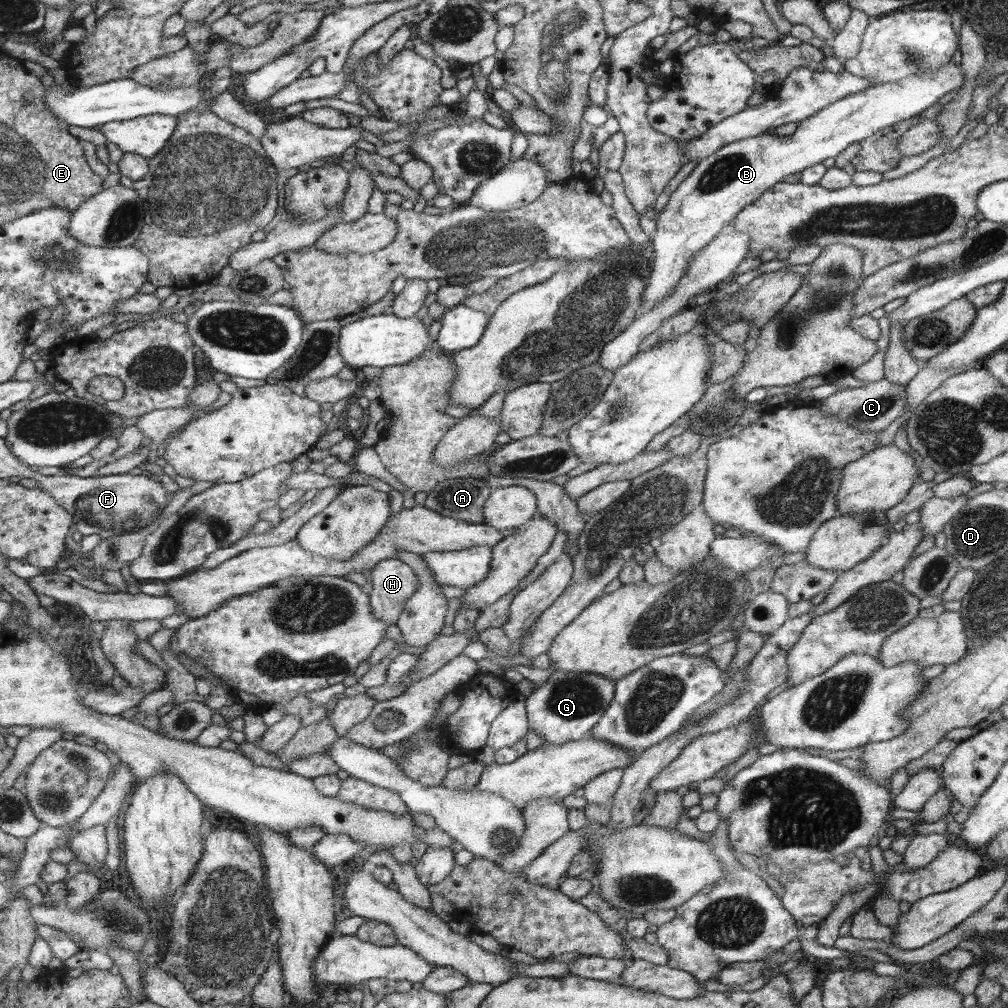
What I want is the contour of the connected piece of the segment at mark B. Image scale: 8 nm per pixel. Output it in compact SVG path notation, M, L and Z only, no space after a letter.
M954 62L946 63L944 67L940 67L940 69L932 70L932 73L924 73L924 70L920 70L916 75L910 75L910 77L906 77L906 79L901 79L900 81L896 81L896 83L889 83L884 85L874 85L873 87L866 88L866 90L862 90L862 92L858 92L856 94L850 94L850 96L846 96L846 98L842 98L842 100L838 100L838 102L834 102L829 104L826 108L820 109L816 114L809 116L806 120L800 121L798 128L788 136L778 136L777 134L772 134L771 132L766 132L764 134L760 134L758 136L752 136L750 138L744 138L742 140L736 140L734 142L730 142L726 144L726 146L720 148L718 151L714 152L714 154L704 158L702 161L698 163L698 166L694 168L694 171L689 174L689 176L684 179L681 184L676 188L676 190L671 194L668 203L661 210L660 216L658 217L656 231L654 236L651 238L651 250L655 254L652 256L654 261L652 262L652 271L650 276L647 279L647 285L645 286L646 292L645 295L642 296L642 310L646 308L650 308L656 303L660 303L660 301L664 301L664 299L668 299L670 295L672 295L672 291L674 291L675 286L683 279L685 276L685 271L687 266L689 266L689 260L697 254L701 248L705 246L709 246L714 239L717 238L718 235L722 234L722 232L730 226L732 221L736 218L737 214L744 210L744 208L748 207L749 204L752 204L756 199L761 198L761 195L768 191L769 188L776 186L778 183L781 183L786 176L790 176L790 174L796 174L796 172L805 171L806 168L814 167L816 164L823 163L826 159L836 158L842 151L844 151L848 146L853 145L854 142L861 142L861 140L868 139L869 136L876 135L878 131L882 131L885 128L892 127L893 124L900 123L903 120L908 120L913 116L920 115L923 110L926 108L930 108L933 104L936 104L940 98L954 89L959 90L962 88L962 84L964 84L964 75L962 75L962 70L960 70L959 66L956 66Z

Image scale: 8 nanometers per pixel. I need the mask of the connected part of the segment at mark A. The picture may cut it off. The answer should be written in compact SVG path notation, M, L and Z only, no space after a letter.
M474 477L449 478L427 493L424 507L444 517L471 524L486 524L484 504L493 488Z

